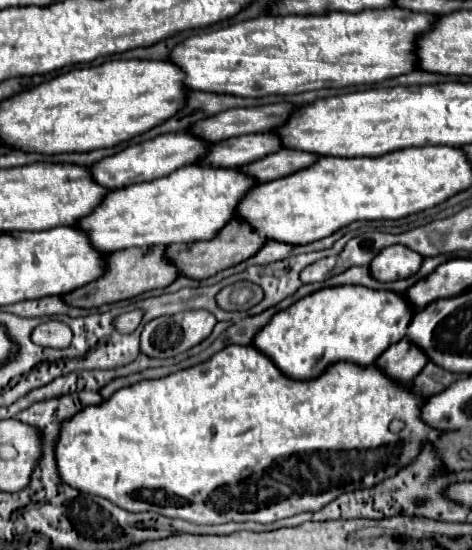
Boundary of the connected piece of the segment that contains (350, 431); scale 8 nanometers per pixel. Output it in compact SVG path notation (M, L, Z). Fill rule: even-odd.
M226 346L218 354L214 354L210 360L196 364L186 370L178 370L174 374L168 374L158 380L142 380L130 388L122 388L112 398L98 406L86 406L72 418L64 420L60 424L60 436L54 446L58 472L64 484L84 492L94 494L100 498L110 500L112 504L128 510L128 512L158 512L168 518L180 518L192 524L226 524L226 522L260 522L270 524L300 512L316 512L336 500L346 490L358 490L364 486L374 486L376 482L382 482L384 478L390 478L400 470L400 466L406 466L412 462L422 446L424 440L438 440L440 432L428 428L420 420L420 406L422 400L408 392L406 386L400 386L386 378L374 364L368 368L360 368L350 362L336 362L332 364L326 374L308 380L308 382L296 382L286 378L276 366L256 348L252 346Z

